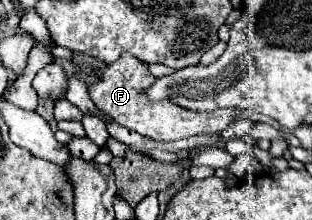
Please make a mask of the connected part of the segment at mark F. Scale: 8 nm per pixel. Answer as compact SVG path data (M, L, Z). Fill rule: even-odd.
M123 52L119 60L115 60L103 70L103 76L95 84L89 84L89 96L93 104L97 106L95 116L101 120L111 118L119 126L125 126L157 142L175 142L175 140L197 136L197 134L215 134L225 130L233 122L233 114L237 112L235 108L231 110L223 108L213 112L193 112L173 104L171 100L159 100L159 102L149 100L145 92L153 86L153 82L155 82L155 76L149 72L147 64L139 60L137 56Z

